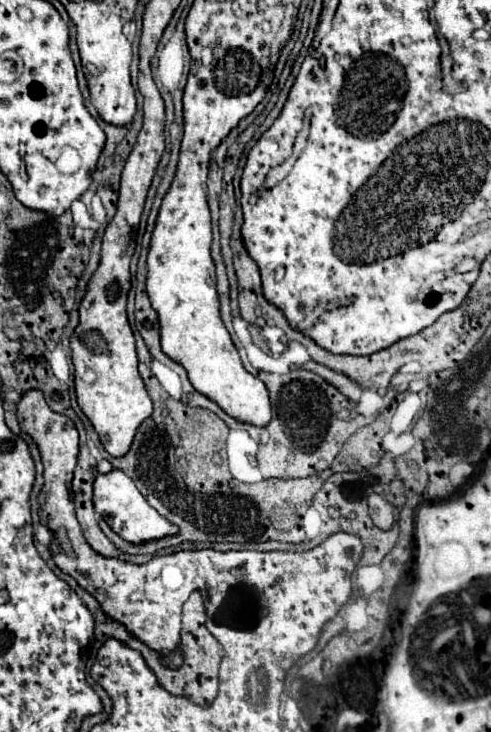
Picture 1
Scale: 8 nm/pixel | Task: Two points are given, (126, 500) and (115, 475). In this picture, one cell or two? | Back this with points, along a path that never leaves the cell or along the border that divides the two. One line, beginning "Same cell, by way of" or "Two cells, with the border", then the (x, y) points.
Same cell, by way of (124, 493)

